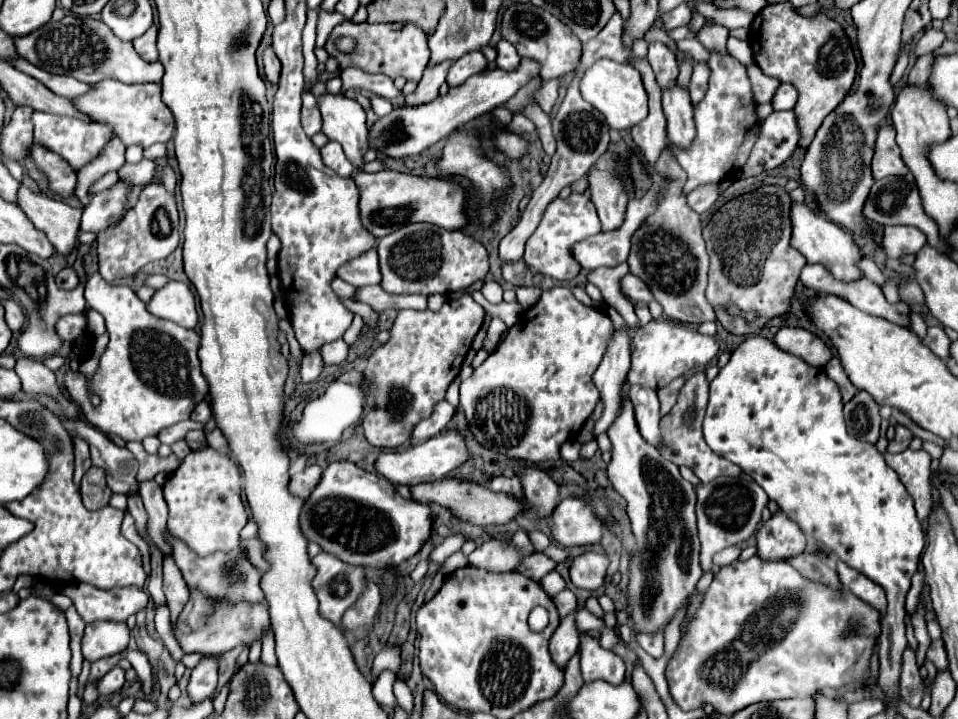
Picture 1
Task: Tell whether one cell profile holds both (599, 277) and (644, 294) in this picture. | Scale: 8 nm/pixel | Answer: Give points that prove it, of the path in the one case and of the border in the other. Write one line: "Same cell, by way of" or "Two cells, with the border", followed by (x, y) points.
Two cells, with the border (625, 298), (625, 295), (621, 292), (620, 289), (620, 281), (629, 272)

